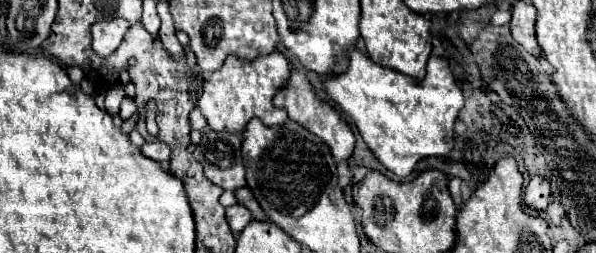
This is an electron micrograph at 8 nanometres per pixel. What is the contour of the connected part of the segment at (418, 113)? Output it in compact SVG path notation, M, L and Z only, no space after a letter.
M356 49L350 53L348 71L342 75L330 77L324 83L324 87L328 97L334 103L338 103L338 107L354 119L364 143L370 147L376 159L398 177L408 177L422 157L442 157L442 145L450 145L450 141L454 139L454 123L458 119L460 109L464 107L462 89L456 85L446 59L436 55L428 59L428 73L420 81L420 79L406 77L398 71L380 67L372 63L360 49Z

